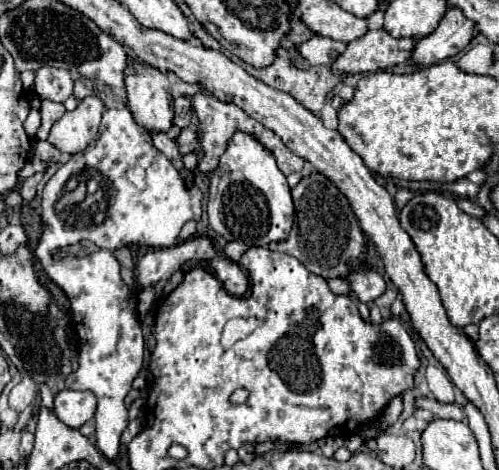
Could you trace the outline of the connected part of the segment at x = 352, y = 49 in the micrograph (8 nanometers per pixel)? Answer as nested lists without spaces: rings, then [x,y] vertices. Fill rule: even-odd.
[[[383,27],[377,31],[367,31],[359,41],[351,41],[347,51],[339,55],[333,63],[335,73],[375,73],[411,59],[417,39],[399,37],[395,39]]]

